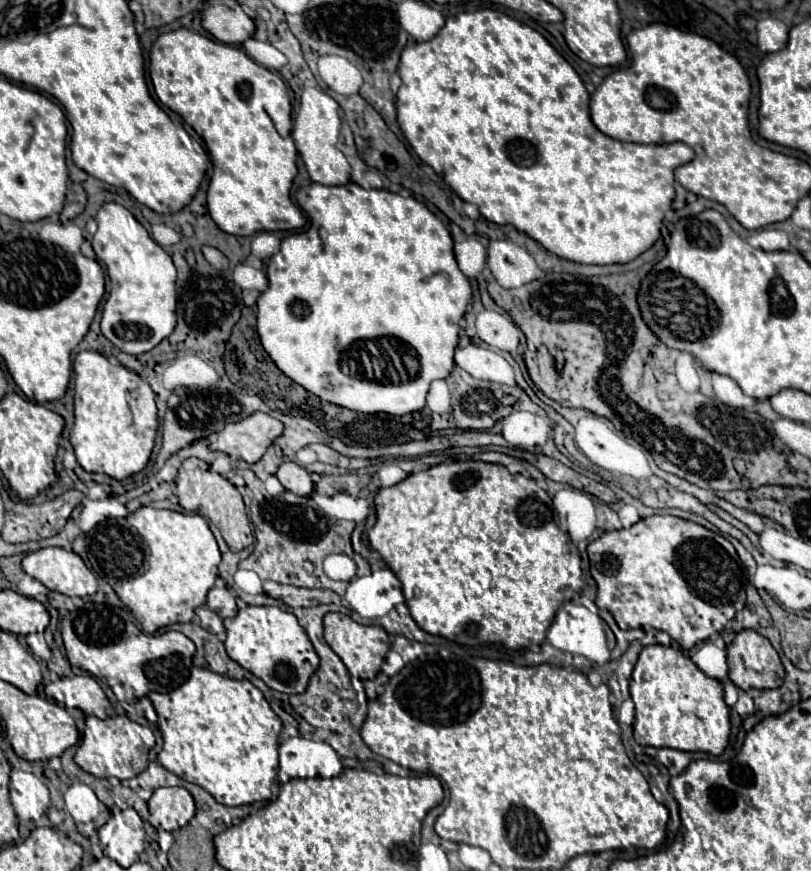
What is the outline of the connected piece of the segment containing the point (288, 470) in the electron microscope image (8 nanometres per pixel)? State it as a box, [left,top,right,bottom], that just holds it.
[276,462,314,496]

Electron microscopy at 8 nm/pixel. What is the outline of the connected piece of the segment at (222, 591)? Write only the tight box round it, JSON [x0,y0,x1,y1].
[206,577,238,618]

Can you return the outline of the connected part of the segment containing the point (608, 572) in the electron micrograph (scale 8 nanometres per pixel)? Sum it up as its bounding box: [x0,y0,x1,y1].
[588,516,748,650]

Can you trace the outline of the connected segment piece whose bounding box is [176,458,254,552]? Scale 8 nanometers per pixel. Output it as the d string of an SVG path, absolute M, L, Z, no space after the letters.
M198 458L184 460L178 470L178 478L176 478L176 496L184 510L196 512L196 514L208 518L210 522L214 522L220 528L222 538L230 546L230 550L240 552L254 542L252 526L248 522L240 492L234 488L234 484L230 484L226 478L222 478L218 472L214 472L210 468L210 464L202 462Z

